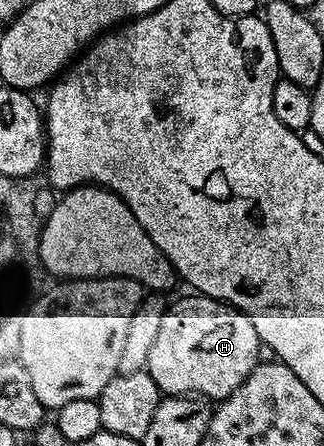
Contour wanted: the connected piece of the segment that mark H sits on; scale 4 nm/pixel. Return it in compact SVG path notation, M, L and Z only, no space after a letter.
M192 296L177 302L166 309L163 324L159 324L159 336L151 348L147 372L151 380L165 396L200 396L205 400L223 400L247 380L249 373L262 357L261 337L255 332L255 324L241 310L217 301L215 298Z

